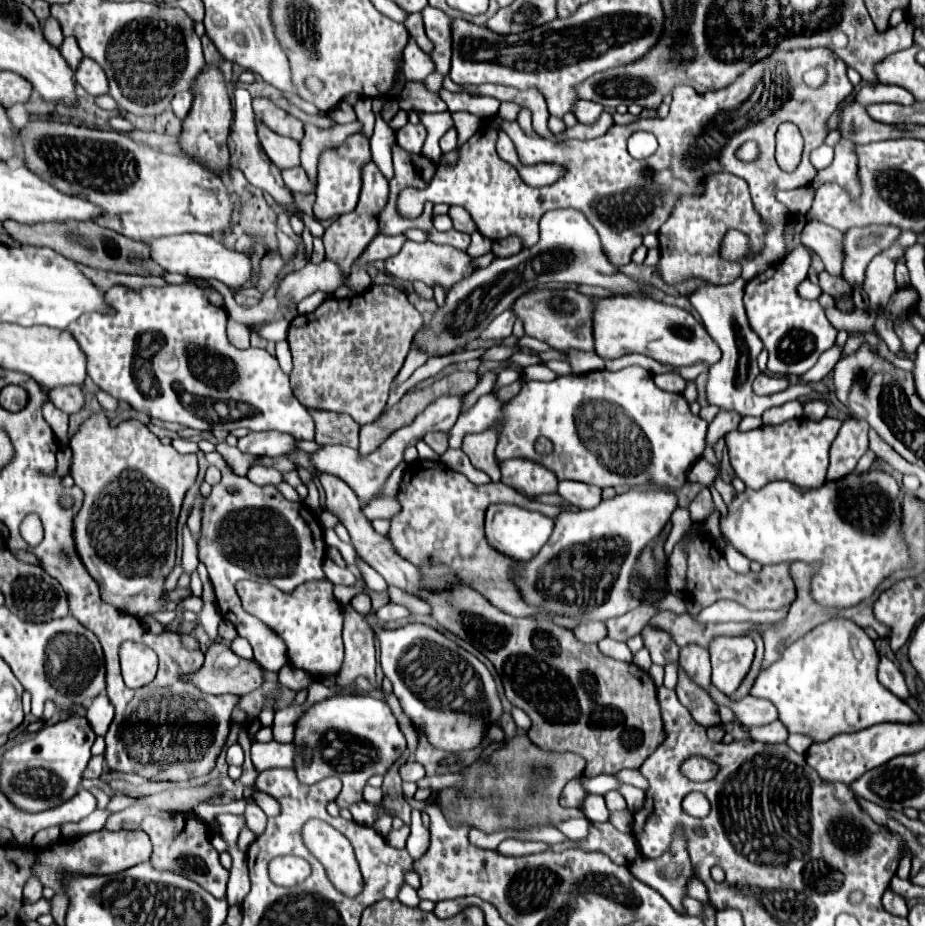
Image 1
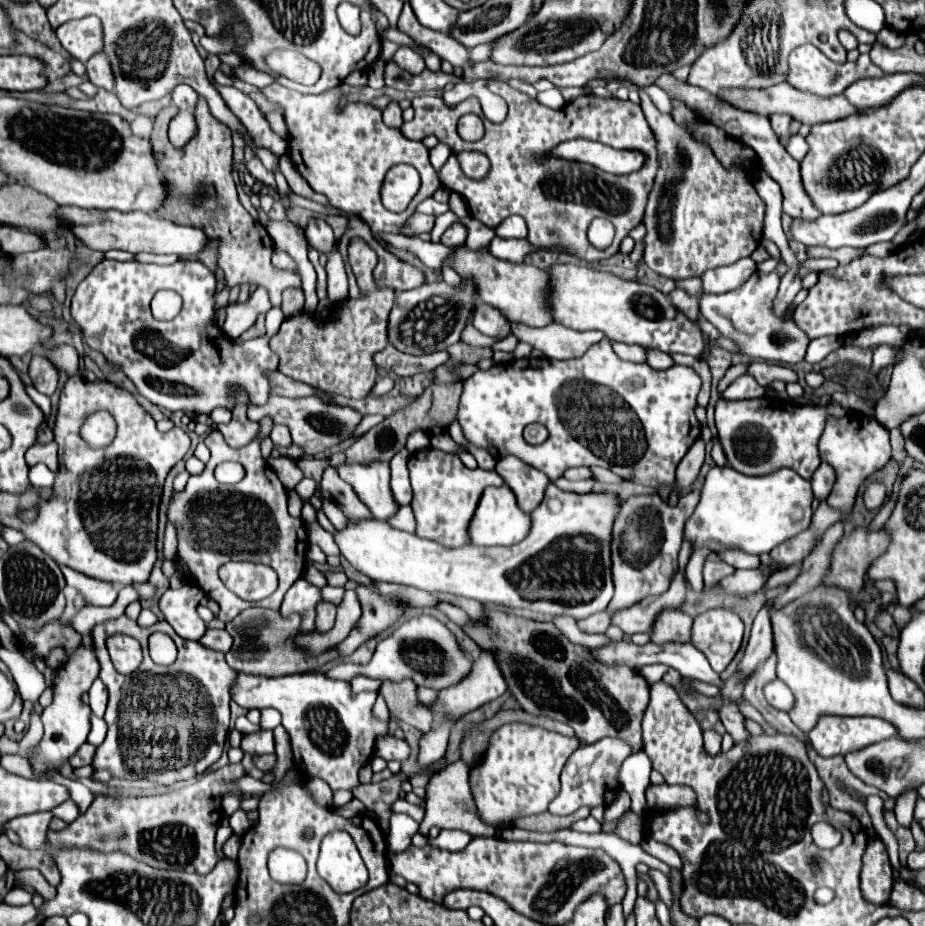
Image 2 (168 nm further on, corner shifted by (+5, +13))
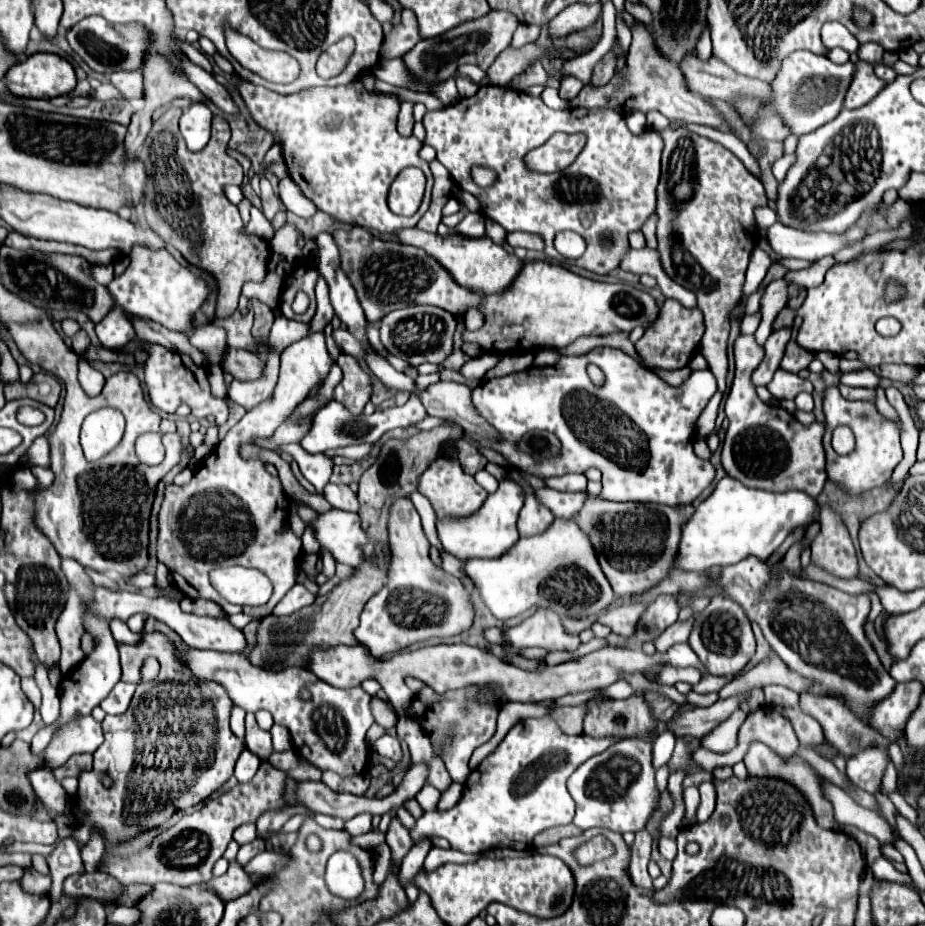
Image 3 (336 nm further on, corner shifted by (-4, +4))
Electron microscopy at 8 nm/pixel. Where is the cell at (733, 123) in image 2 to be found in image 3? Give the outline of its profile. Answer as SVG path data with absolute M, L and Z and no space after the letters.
M636 27L636 31L632 33L632 45L630 45L630 53L626 59L626 67L618 71L612 77L612 81L602 87L584 85L578 97L574 97L568 105L584 107L584 109L616 109L616 113L620 113L622 117L630 115L632 111L642 111L642 113L658 111L670 121L702 123L702 125L716 127L720 131L728 131L718 111L708 101L700 99L698 95L686 89L680 69L672 61L668 61L668 57L664 57L660 49L656 49L656 43L652 41L652 37L646 33L644 27L642 29Z

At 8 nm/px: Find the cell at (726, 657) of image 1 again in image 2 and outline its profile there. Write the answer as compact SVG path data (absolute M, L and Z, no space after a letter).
M709 610L695 618L691 640L707 656L711 668L721 674L741 648L743 622L731 610Z

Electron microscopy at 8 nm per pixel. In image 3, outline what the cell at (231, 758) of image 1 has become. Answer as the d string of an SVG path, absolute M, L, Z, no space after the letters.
M232 707L232 713L230 713L230 727L232 727L232 733L238 735L238 737L244 737L244 709L240 707Z

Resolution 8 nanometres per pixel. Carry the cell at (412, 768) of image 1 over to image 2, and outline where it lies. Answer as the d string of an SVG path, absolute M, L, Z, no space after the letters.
M381 736L377 740L377 746L375 746L375 754L379 754L383 760L397 760L397 762L403 762L409 758L411 754L411 748L405 740L399 740L395 736Z

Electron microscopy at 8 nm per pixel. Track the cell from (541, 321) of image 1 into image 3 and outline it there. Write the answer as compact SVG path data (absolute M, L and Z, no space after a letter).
M418 227L400 229L400 233L396 233L396 237L402 243L410 243L410 245L424 249L426 253L436 257L452 273L452 277L460 285L480 291L484 295L498 293L498 291L506 289L514 281L514 277L518 275L518 271L522 267L522 261L516 255L506 253L502 249L502 245L496 245L490 237L466 237L466 235L454 233L454 231L450 231L448 237L440 237L438 233L428 233Z

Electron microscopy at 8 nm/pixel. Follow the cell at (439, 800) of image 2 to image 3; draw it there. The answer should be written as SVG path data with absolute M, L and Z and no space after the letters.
M422 841L422 843L414 845L410 849L410 853L404 857L402 867L400 867L400 875L398 875L402 887L408 887L412 883L412 877L416 875L416 871L422 869L422 863L424 863L424 857L428 851L430 851L430 841Z

